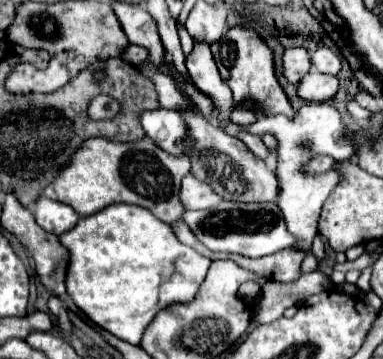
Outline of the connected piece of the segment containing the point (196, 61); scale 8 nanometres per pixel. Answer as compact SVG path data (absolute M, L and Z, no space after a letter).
M194 43L194 51L186 57L186 67L188 67L188 73L194 79L196 87L210 95L210 99L220 109L222 117L228 117L228 111L232 105L230 91L220 79L220 73L214 63L210 47L204 43Z

